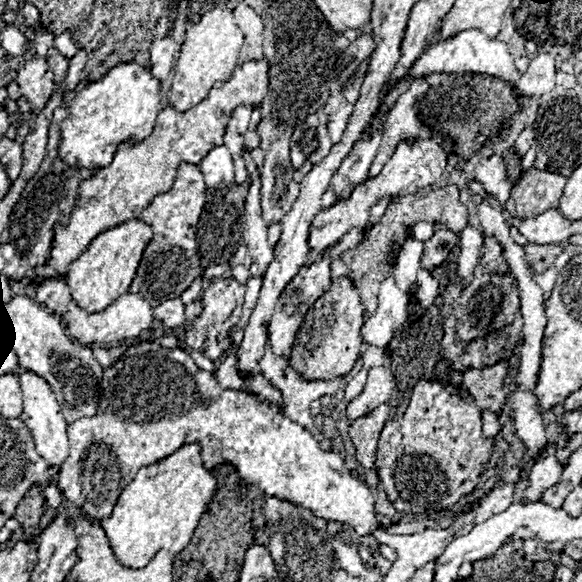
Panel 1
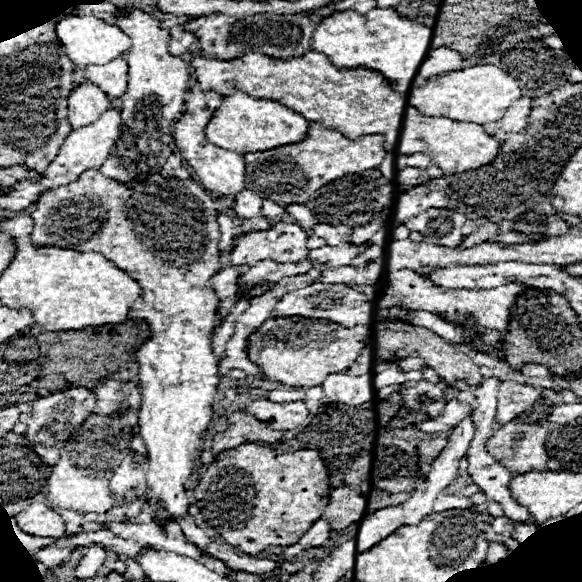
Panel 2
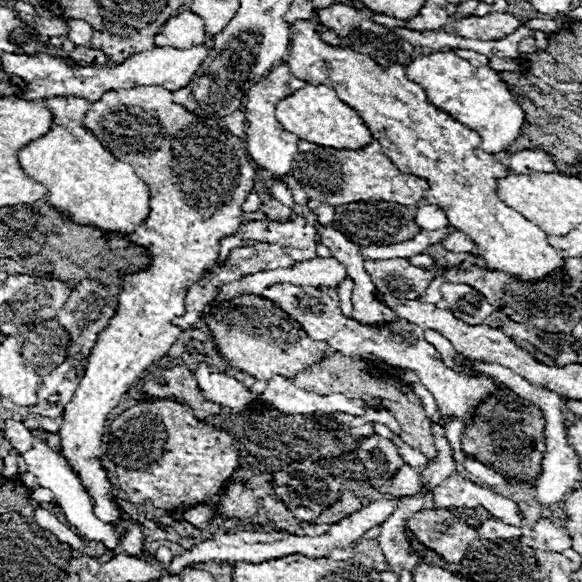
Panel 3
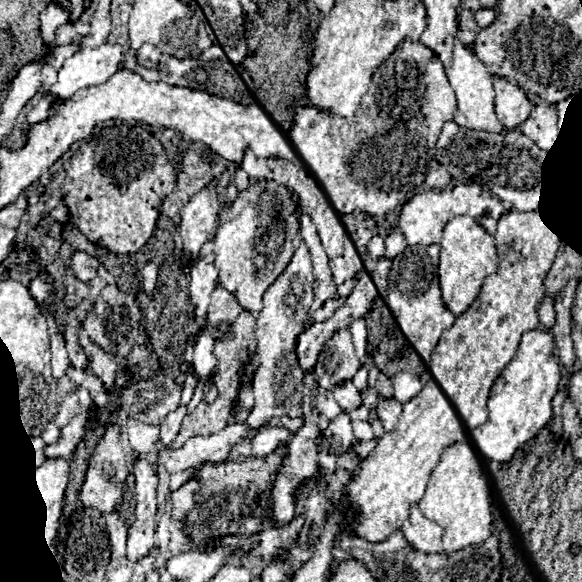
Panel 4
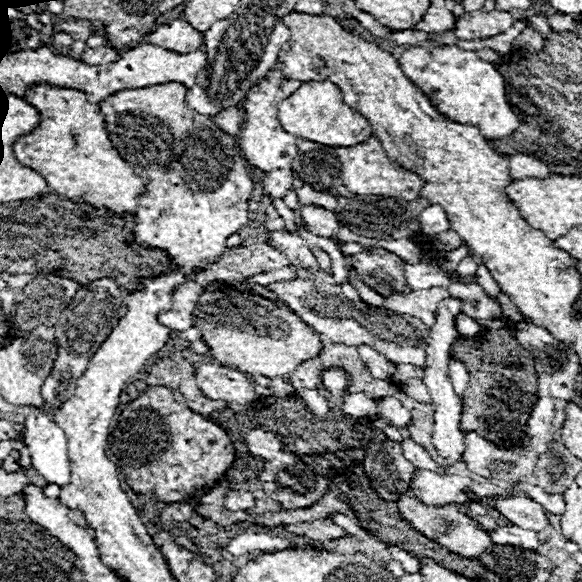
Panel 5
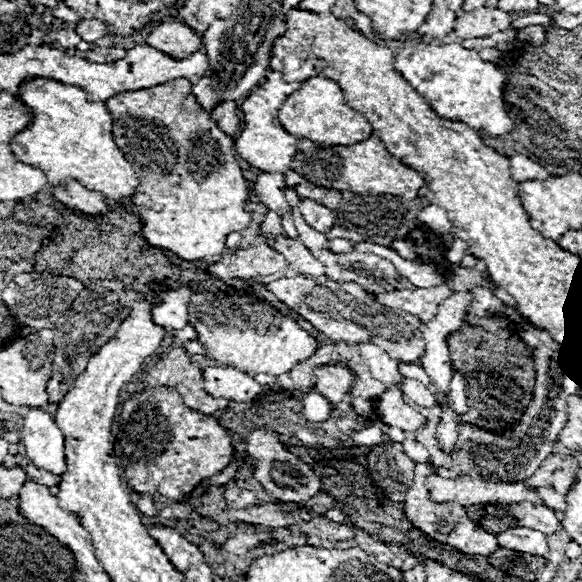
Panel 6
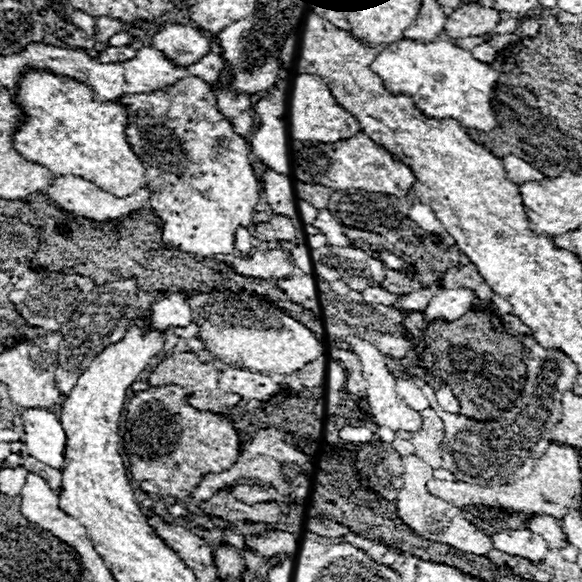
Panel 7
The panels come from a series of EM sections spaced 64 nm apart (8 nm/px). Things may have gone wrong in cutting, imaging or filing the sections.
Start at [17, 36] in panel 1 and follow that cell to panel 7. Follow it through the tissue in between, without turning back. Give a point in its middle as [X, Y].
[574, 0]

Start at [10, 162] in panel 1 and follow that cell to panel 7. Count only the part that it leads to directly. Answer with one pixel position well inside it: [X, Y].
[431, 23]

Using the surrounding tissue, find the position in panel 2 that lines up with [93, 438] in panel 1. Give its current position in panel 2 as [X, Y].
[96, 201]

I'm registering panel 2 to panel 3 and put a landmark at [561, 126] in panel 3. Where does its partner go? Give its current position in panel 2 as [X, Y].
[450, 22]

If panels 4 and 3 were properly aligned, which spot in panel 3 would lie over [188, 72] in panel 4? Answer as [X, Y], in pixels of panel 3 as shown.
[75, 353]

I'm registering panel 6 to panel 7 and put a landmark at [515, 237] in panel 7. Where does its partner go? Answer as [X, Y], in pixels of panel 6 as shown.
[523, 237]

